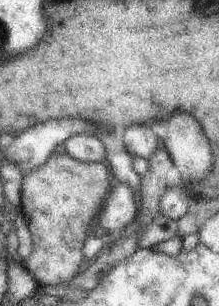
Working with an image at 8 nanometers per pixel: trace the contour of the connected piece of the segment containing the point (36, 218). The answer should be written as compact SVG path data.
M53 153L43 165L26 172L20 183L20 206L26 228L30 232L32 251L21 262L39 287L44 285L67 284L85 265L81 248L89 231L94 229L94 219L113 185L109 169L104 162L82 162L66 153Z

